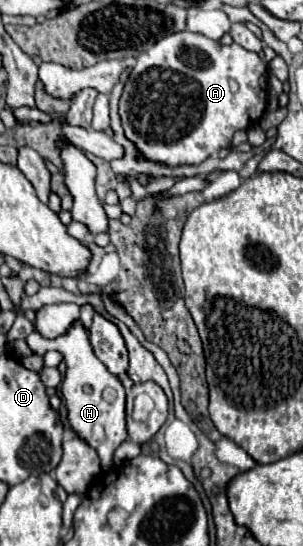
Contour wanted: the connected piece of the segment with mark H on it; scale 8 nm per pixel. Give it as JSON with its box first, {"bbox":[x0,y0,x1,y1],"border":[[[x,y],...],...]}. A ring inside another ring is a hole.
{"bbox":[27,319,127,471],"border":[[[77,319],[71,323],[67,333],[57,339],[37,339],[37,331],[27,337],[27,345],[33,353],[43,356],[47,351],[59,351],[67,363],[67,371],[61,383],[61,393],[67,405],[67,419],[71,429],[87,441],[101,459],[101,469],[109,471],[113,467],[115,449],[127,439],[125,429],[125,389],[121,381],[109,373],[109,369],[95,357],[93,347],[89,343],[89,333],[83,323]]]}

